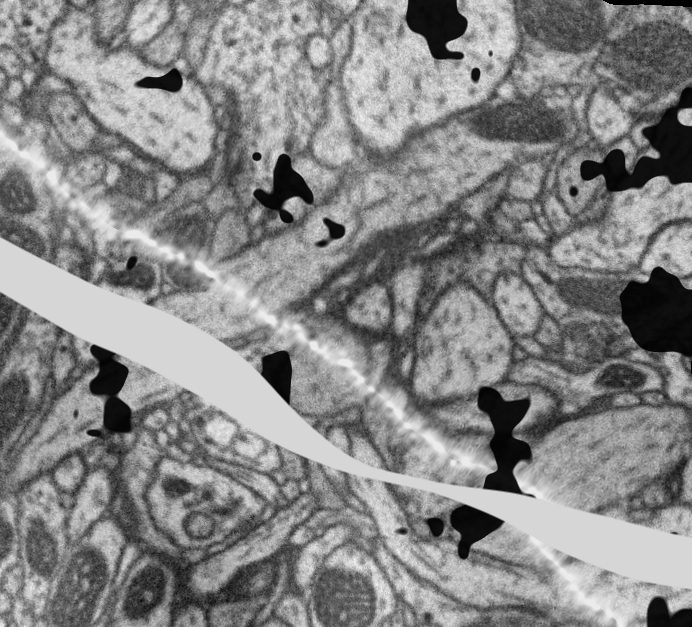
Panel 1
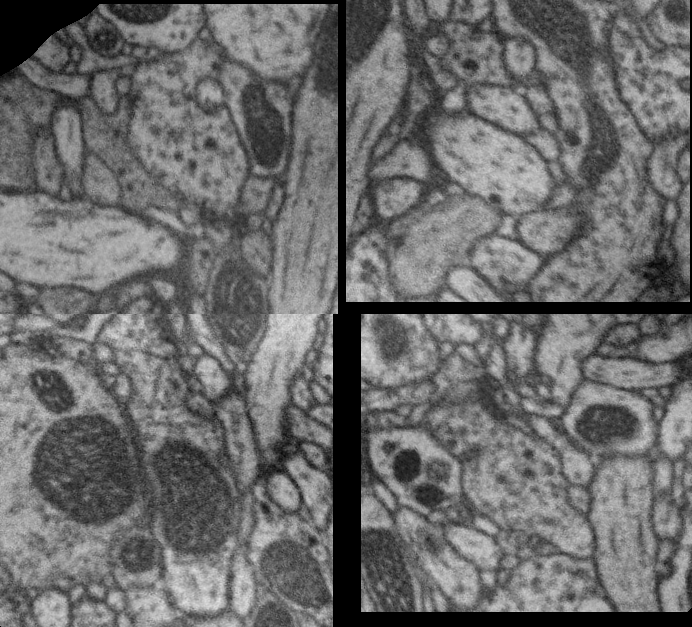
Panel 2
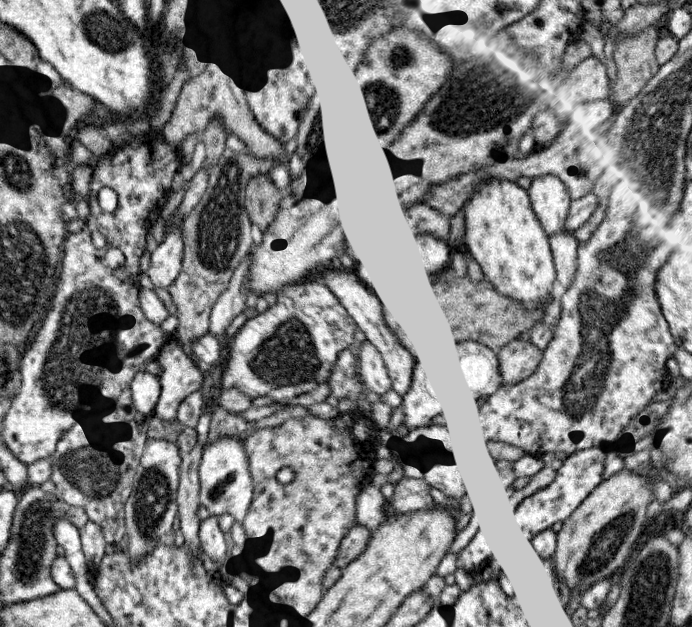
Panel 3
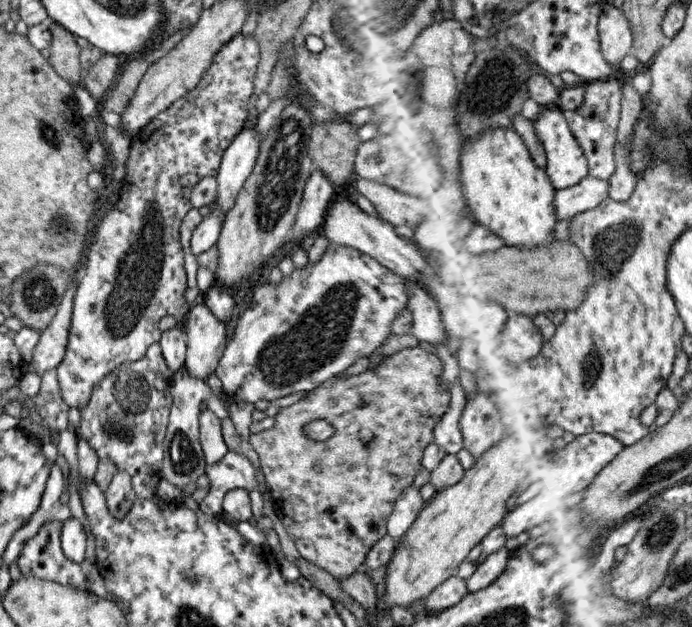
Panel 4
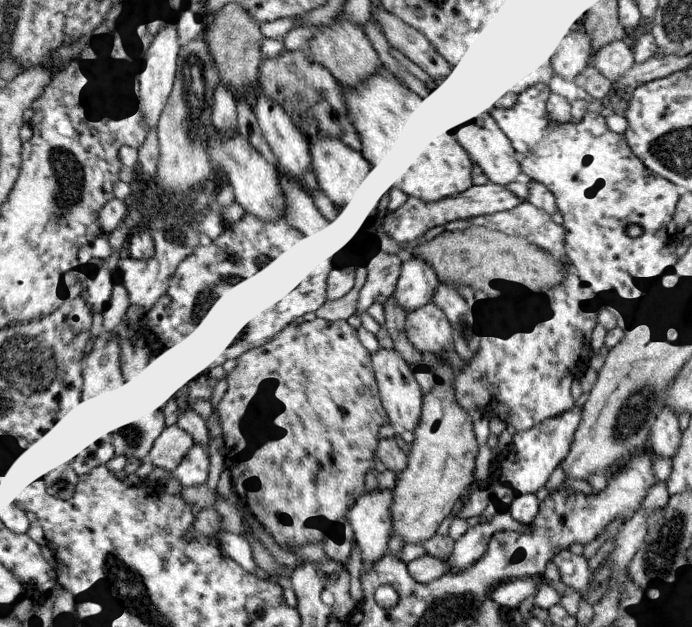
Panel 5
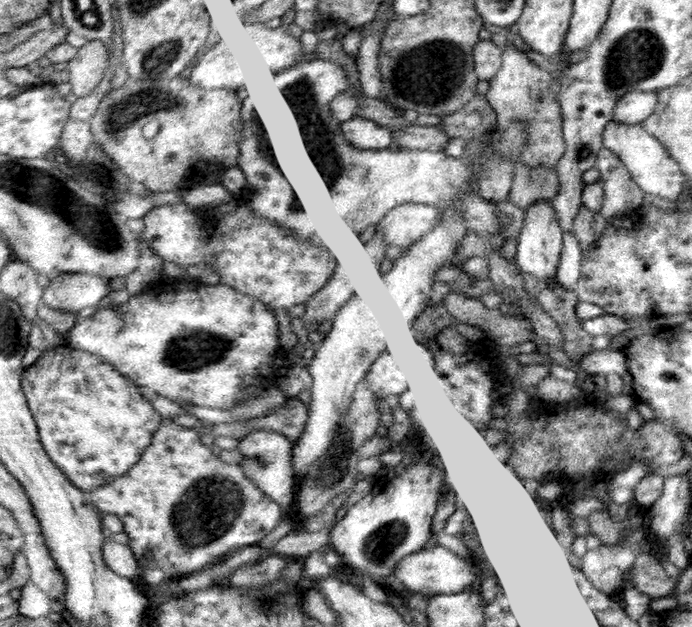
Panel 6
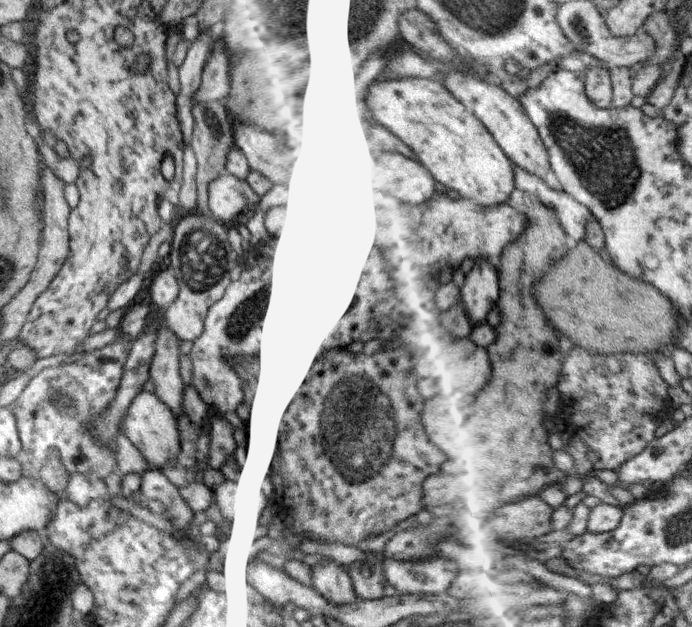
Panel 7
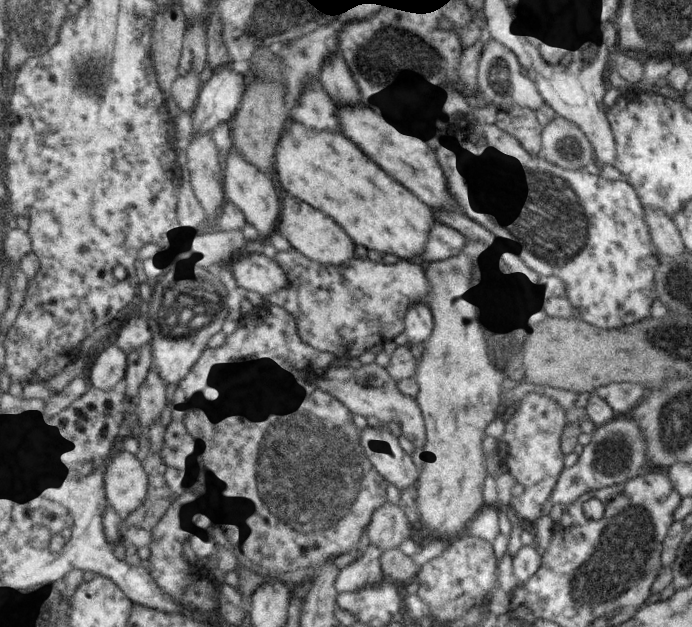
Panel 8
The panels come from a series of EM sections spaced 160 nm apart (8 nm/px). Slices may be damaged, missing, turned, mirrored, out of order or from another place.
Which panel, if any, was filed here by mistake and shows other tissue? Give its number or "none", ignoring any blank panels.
6

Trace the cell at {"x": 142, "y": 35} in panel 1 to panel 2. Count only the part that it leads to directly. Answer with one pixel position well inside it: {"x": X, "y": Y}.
{"x": 67, "y": 132}

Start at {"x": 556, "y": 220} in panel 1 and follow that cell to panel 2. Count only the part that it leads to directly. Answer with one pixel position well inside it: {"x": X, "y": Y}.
{"x": 471, "y": 7}

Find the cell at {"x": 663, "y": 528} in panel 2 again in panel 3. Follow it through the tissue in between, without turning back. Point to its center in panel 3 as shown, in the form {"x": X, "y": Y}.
{"x": 411, "y": 612}

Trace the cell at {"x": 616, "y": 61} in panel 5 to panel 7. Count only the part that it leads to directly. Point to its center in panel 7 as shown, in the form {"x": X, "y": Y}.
{"x": 579, "y": 21}

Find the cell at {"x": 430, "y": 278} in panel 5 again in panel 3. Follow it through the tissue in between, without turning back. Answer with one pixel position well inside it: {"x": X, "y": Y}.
{"x": 470, "y": 373}

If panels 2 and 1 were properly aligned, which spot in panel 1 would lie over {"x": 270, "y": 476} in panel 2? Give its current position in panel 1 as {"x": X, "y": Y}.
{"x": 76, "y": 433}

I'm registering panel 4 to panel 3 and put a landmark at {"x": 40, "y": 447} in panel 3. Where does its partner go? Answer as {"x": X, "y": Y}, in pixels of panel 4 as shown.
{"x": 81, "y": 400}

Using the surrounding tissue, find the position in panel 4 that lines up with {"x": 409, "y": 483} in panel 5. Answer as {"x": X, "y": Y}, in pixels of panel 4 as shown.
{"x": 462, "y": 498}

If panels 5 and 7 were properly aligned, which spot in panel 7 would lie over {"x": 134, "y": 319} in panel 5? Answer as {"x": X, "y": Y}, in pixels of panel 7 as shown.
{"x": 169, "y": 368}

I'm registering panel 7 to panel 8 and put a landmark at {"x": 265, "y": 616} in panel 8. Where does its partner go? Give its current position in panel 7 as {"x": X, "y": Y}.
{"x": 316, "y": 571}

